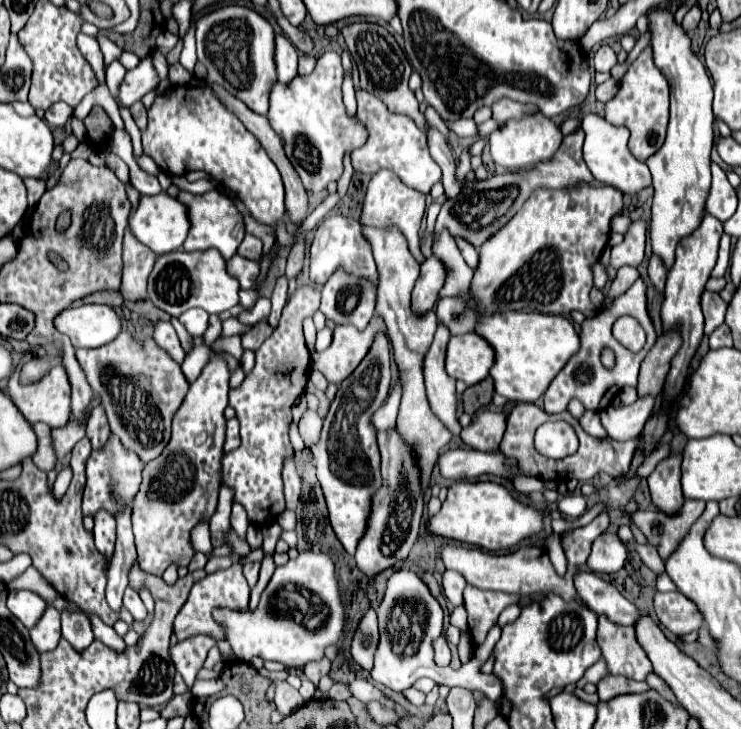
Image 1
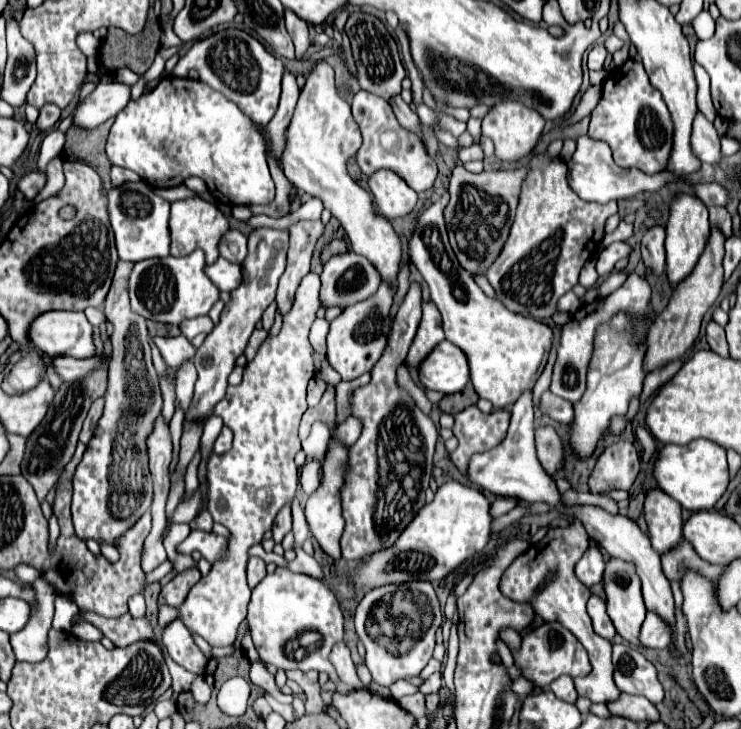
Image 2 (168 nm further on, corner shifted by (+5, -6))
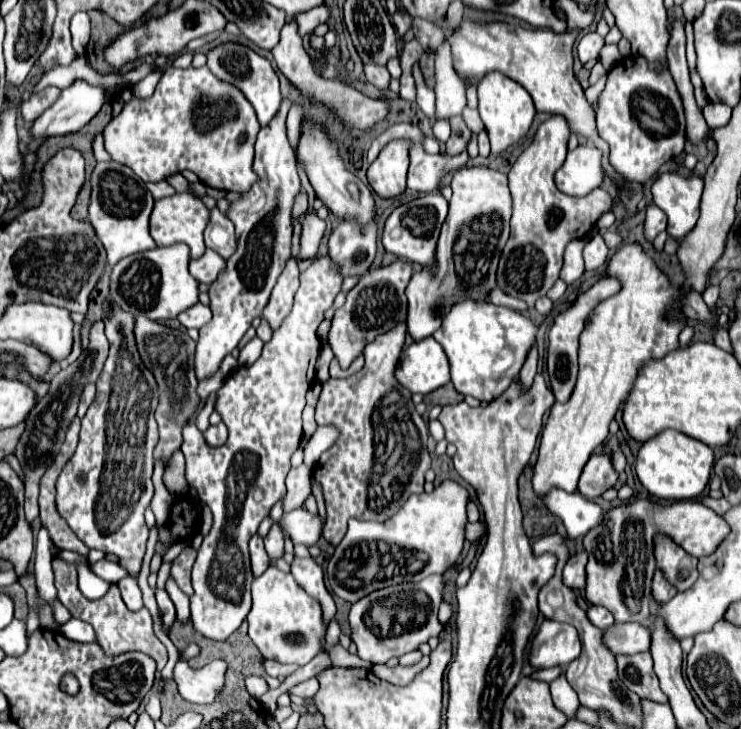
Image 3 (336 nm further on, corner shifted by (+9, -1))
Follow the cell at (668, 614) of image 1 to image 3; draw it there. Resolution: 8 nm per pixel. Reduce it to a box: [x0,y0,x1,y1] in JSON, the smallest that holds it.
[604,622,650,654]

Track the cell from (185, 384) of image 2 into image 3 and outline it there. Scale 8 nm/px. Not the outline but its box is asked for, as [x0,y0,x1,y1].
[182,256,342,640]

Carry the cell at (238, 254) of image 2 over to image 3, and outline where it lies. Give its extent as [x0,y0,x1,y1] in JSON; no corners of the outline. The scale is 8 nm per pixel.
[204,208,236,258]

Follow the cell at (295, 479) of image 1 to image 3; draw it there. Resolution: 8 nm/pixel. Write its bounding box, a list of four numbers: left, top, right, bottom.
[264,524,284,558]

